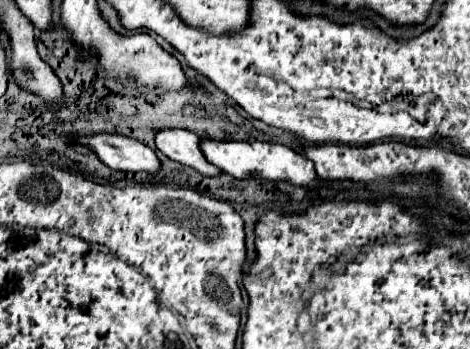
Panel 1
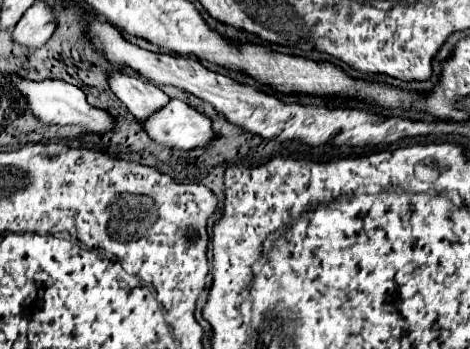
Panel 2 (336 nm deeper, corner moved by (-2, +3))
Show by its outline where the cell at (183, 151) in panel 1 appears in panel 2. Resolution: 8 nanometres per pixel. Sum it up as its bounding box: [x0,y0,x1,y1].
[109,71,169,127]

